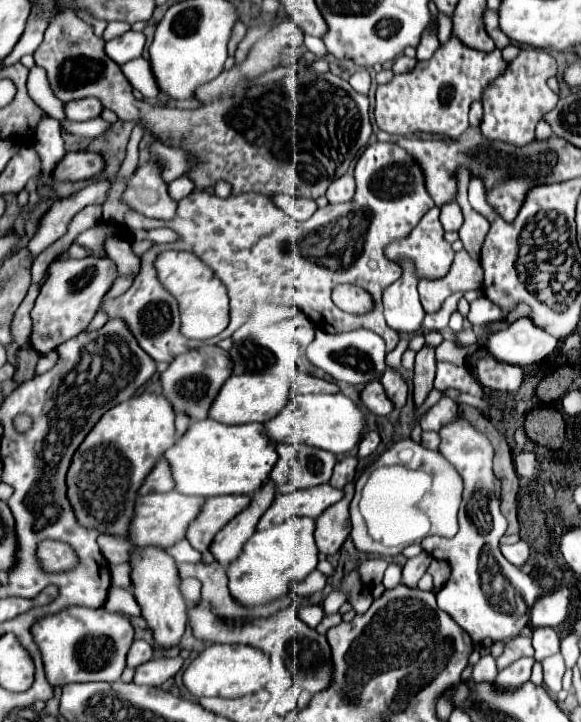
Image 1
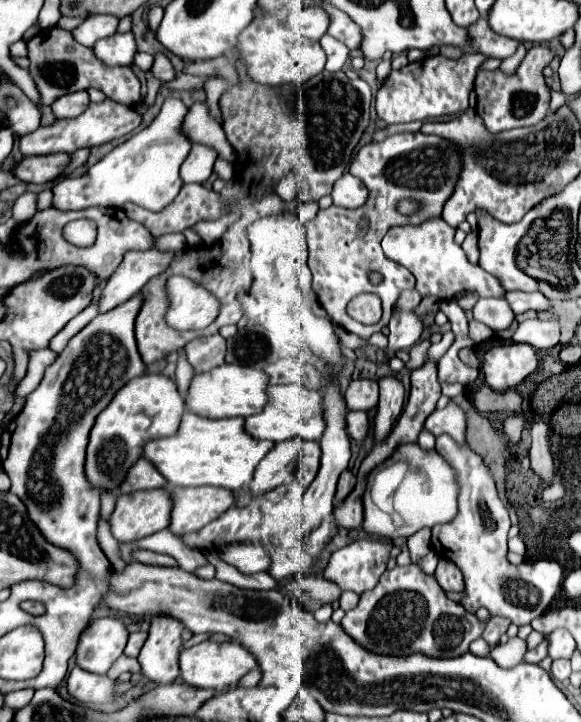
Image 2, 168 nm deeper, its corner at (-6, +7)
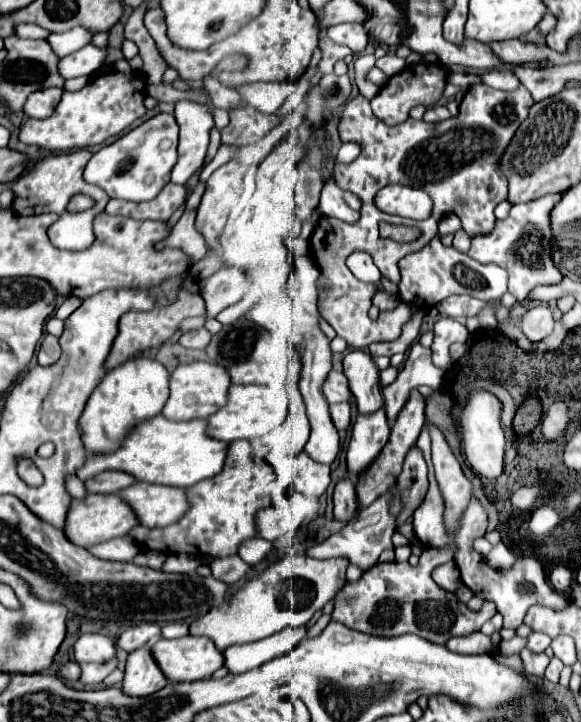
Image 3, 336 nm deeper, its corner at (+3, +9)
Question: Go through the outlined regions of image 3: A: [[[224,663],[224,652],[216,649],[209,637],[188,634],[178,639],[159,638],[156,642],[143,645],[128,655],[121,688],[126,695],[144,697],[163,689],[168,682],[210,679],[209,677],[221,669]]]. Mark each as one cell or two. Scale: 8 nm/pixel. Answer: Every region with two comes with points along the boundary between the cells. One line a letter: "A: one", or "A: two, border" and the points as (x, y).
A: two, border (151, 644), (152, 656), (168, 681)

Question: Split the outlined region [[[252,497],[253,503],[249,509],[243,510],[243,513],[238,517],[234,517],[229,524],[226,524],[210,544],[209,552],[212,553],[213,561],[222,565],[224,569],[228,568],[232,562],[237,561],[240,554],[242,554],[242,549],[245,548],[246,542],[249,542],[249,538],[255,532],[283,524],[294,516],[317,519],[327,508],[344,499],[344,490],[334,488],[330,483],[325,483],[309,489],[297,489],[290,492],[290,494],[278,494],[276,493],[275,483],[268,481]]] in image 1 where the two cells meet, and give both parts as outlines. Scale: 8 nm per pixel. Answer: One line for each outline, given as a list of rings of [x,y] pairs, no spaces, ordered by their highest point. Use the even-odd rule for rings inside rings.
[[[268,481],[252,497],[253,503],[249,509],[243,510],[243,513],[226,524],[210,544],[209,552],[212,553],[213,561],[222,565],[224,569],[237,561],[246,542],[257,532],[258,521],[276,497],[275,483]]]
[[[330,483],[309,489],[297,489],[290,494],[276,493],[270,508],[258,521],[257,531],[283,524],[294,516],[317,519],[323,511],[343,499],[344,490],[334,488]]]

